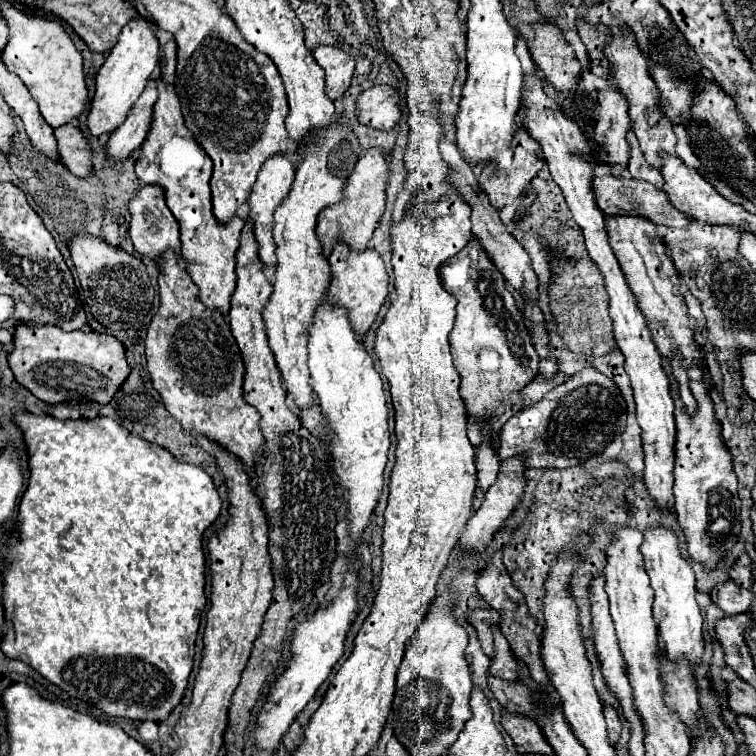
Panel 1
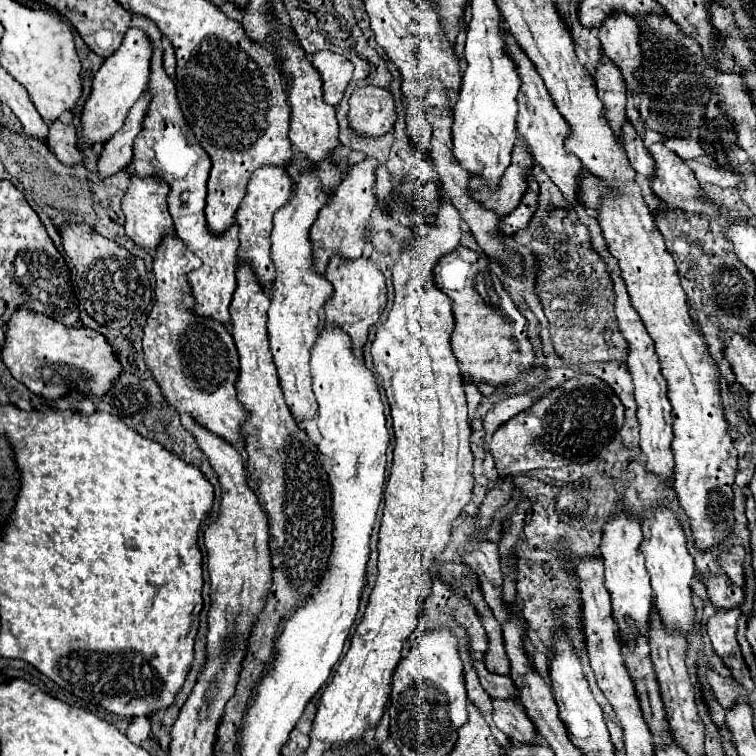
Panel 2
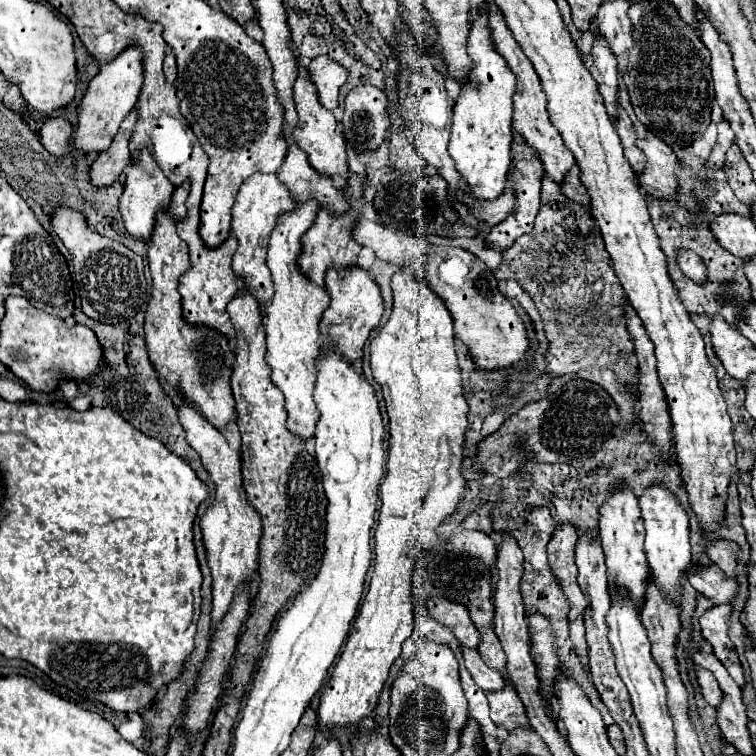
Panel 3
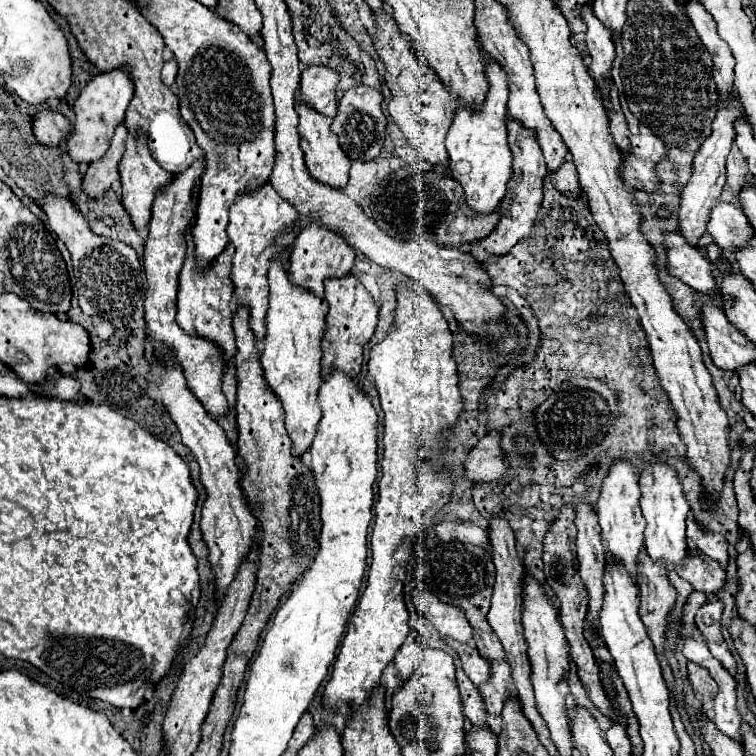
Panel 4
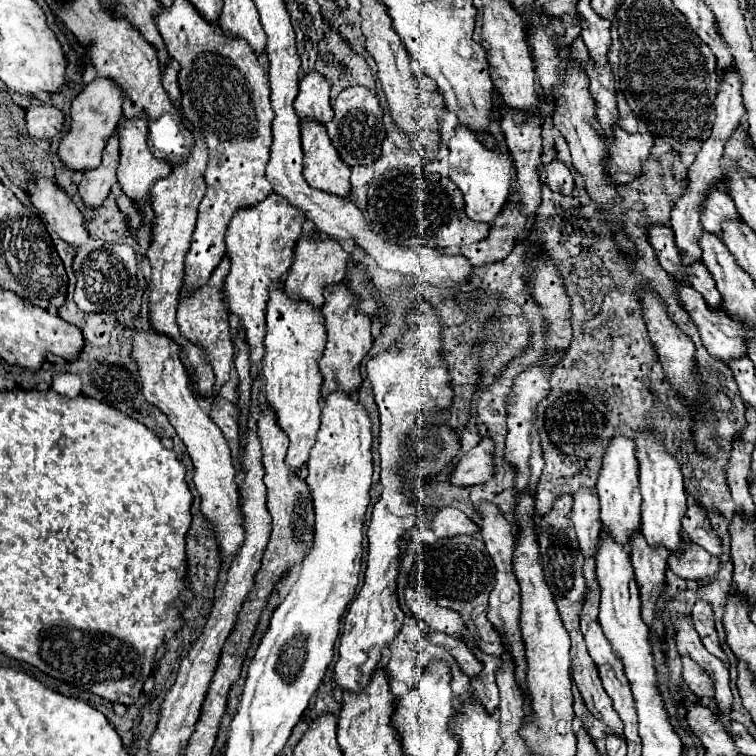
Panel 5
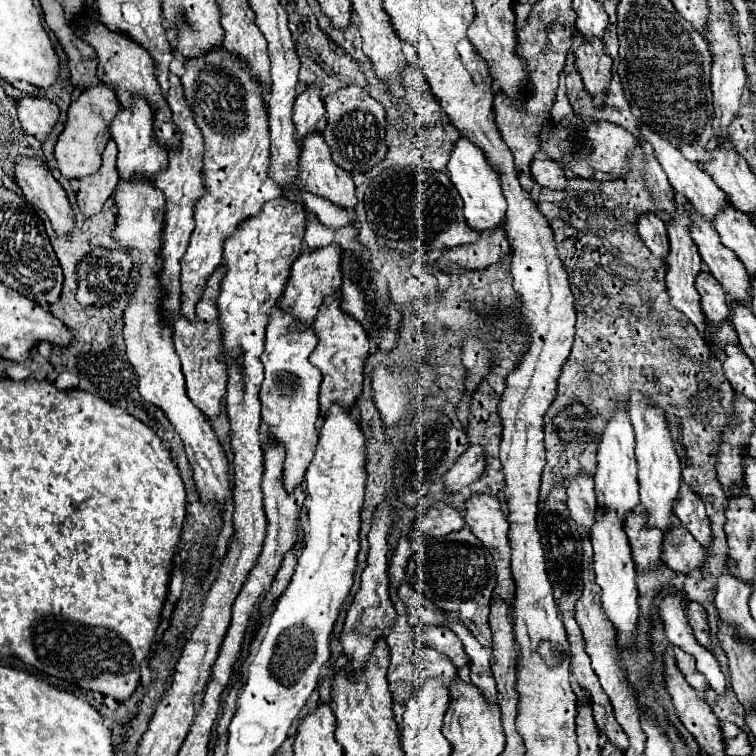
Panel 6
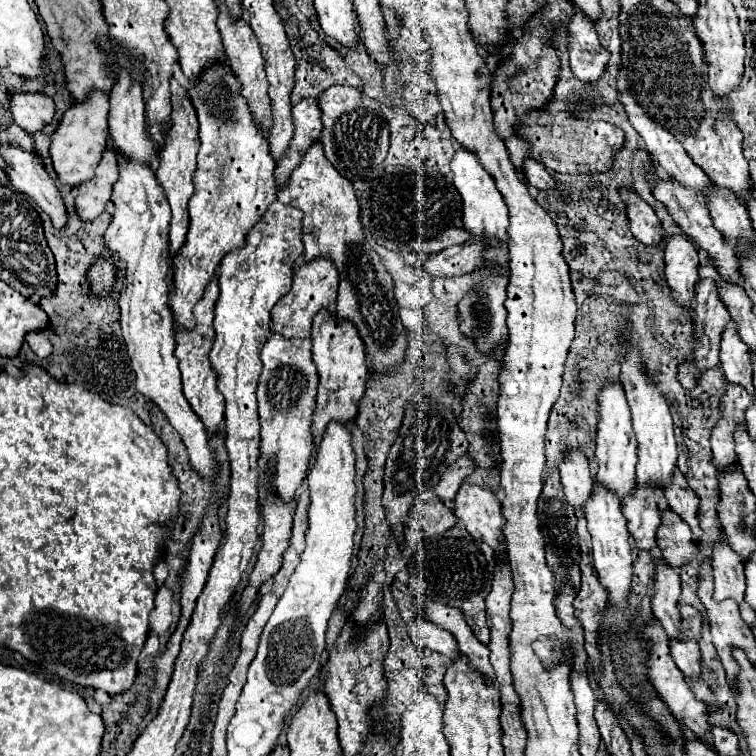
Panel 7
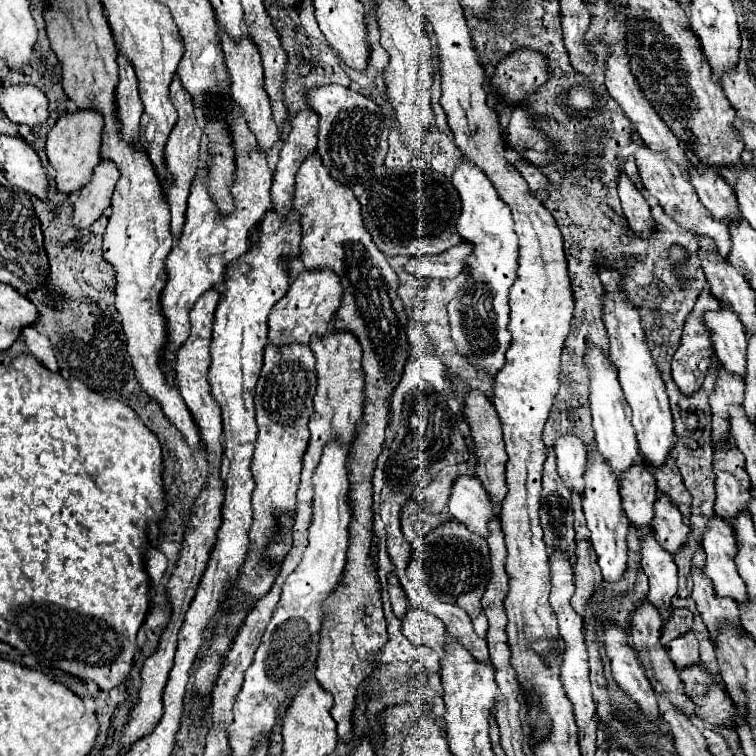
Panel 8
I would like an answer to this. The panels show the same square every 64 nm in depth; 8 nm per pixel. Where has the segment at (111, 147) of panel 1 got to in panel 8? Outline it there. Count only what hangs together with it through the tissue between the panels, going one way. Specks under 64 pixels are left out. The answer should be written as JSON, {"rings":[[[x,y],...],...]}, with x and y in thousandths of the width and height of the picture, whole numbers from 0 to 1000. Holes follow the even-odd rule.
{"rings":[[[135,212],[124,225],[122,238],[106,251],[103,265],[98,267],[98,299],[114,302],[127,294],[135,280],[146,272],[146,259],[156,238],[156,222],[148,212]]]}

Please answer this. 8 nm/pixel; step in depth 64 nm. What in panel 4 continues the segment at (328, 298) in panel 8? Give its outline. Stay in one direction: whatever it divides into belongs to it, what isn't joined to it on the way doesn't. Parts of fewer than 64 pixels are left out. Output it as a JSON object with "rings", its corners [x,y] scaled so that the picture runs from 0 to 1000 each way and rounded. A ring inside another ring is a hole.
{"rings":[[[418,291],[407,302],[402,302],[389,320],[389,331],[384,336],[384,368],[394,378],[407,381],[421,392],[429,392],[429,370],[439,365],[458,365],[468,352],[468,344],[471,331],[450,310],[429,302],[429,296]]]}

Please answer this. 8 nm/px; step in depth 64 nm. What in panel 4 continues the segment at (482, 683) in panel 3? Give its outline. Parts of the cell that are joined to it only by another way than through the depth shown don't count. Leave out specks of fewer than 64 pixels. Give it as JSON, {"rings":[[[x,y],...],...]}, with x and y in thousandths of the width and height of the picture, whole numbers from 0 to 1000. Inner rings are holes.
{"rings":[[[587,844],[606,865],[608,865],[608,873],[611,873],[611,884],[616,889],[616,894],[632,907],[632,905],[640,905],[648,899],[648,878],[630,862],[627,854],[619,854],[619,852],[611,852],[611,849],[603,849],[598,844]]]}

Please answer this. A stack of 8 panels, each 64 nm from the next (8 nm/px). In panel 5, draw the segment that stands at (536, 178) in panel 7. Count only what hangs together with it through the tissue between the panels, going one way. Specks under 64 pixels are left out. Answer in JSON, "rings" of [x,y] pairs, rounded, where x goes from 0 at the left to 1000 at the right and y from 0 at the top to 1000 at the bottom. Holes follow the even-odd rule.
{"rings":[[[730,212],[730,214],[720,217],[717,228],[714,228],[714,238],[720,243],[725,243],[733,254],[746,257],[746,259],[757,257],[759,246],[762,246],[759,235],[754,233],[754,222],[741,212]]]}

